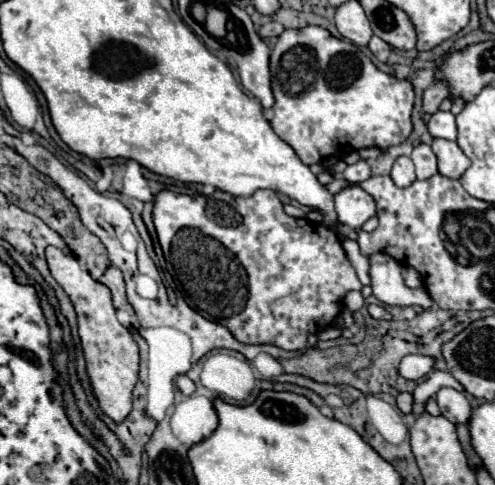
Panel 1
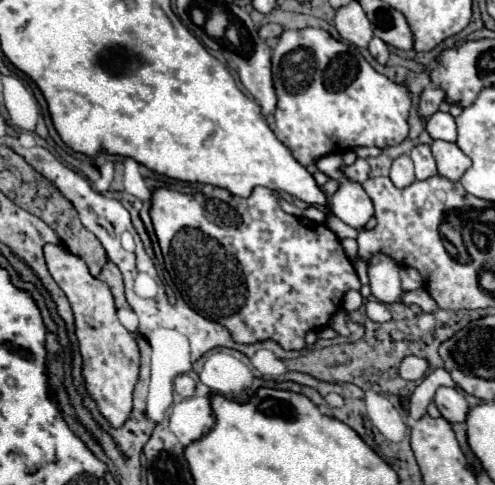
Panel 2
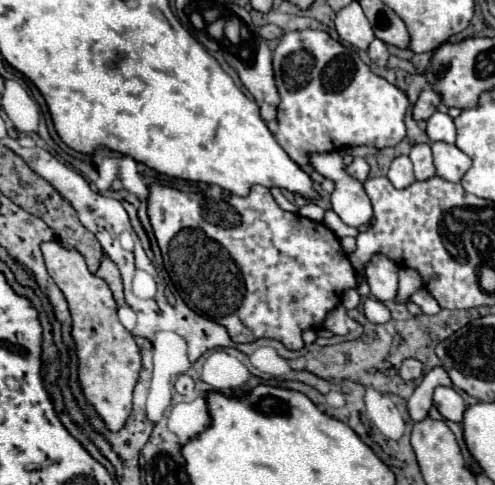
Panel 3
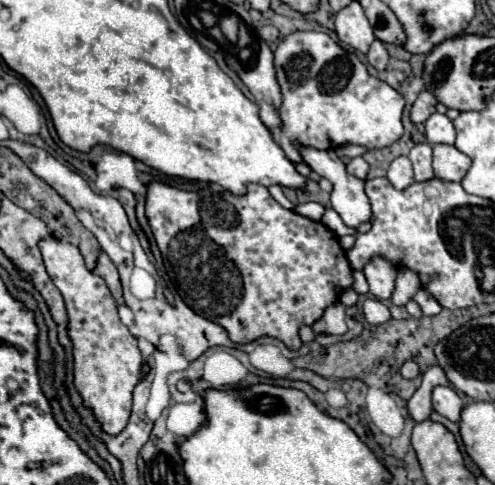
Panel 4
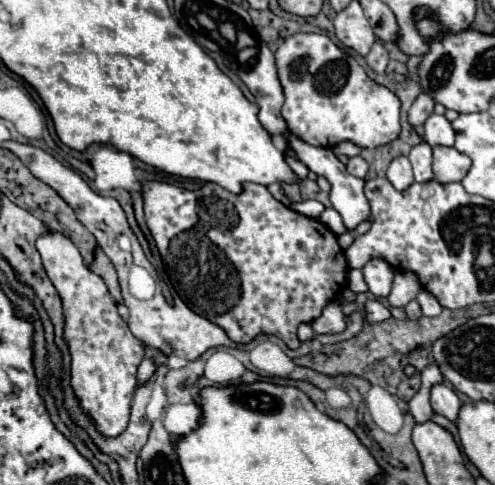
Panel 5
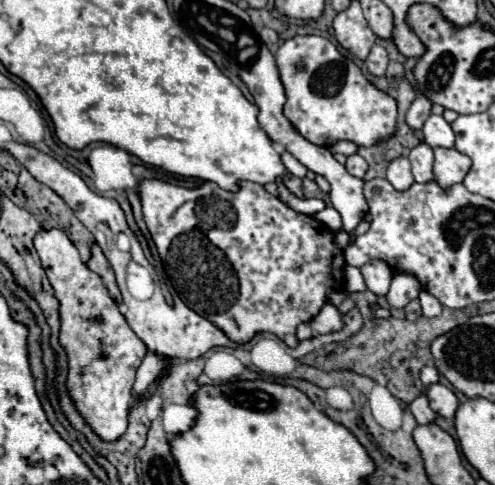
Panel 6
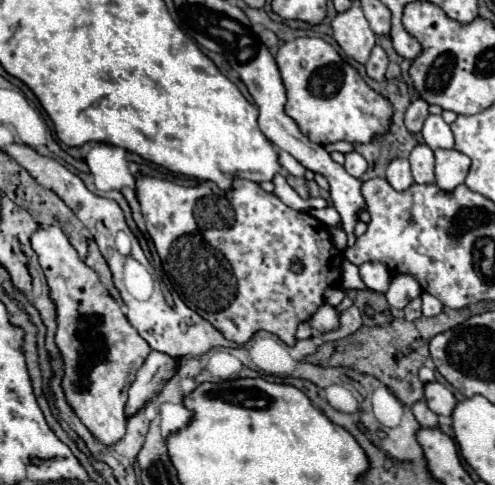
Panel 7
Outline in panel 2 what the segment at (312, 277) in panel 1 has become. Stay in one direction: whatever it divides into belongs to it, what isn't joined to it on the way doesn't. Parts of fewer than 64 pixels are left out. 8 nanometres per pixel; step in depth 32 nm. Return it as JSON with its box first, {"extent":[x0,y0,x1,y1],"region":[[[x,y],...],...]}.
{"extent":[150,188,362,350],"region":[[[158,188],[152,194],[150,216],[166,270],[184,302],[206,320],[228,328],[236,342],[254,344],[274,340],[284,350],[302,350],[306,348],[306,332],[326,328],[342,306],[344,294],[362,288],[340,238],[324,224],[312,228],[312,220],[286,214],[276,194],[268,188],[256,188],[248,198],[232,196],[220,188],[214,188],[210,196]]]}

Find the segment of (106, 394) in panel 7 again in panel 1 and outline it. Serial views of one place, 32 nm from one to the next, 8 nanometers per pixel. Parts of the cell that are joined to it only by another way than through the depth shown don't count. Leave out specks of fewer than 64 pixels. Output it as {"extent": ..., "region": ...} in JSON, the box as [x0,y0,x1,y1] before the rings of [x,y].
{"extent":[46,246,138,422],"region":[[[48,246],[46,260],[50,266],[50,274],[64,288],[64,292],[70,296],[76,308],[78,334],[80,334],[86,364],[88,364],[88,376],[90,376],[92,390],[100,402],[100,408],[112,420],[120,422],[132,410],[132,388],[138,380],[138,346],[132,334],[128,332],[128,328],[116,320],[116,310],[112,306],[110,290],[104,284],[96,282],[88,274],[88,270],[78,262],[78,258],[68,256],[54,246]]]}

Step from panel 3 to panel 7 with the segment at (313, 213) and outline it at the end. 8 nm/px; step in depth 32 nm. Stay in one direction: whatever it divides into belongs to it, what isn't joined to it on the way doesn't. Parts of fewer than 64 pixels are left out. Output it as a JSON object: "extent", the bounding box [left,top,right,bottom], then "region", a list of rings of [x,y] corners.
{"extent":[272,174,328,212],"region":[[[278,174],[278,176],[272,180],[274,186],[276,186],[274,194],[276,194],[284,204],[288,204],[290,208],[294,208],[294,210],[298,210],[298,212],[310,212],[310,210],[314,210],[314,208],[326,208],[326,206],[328,206],[328,202],[326,202],[324,198],[308,198],[308,200],[300,198],[300,196],[286,184],[286,180],[280,178],[280,176],[282,176],[282,174]]]}

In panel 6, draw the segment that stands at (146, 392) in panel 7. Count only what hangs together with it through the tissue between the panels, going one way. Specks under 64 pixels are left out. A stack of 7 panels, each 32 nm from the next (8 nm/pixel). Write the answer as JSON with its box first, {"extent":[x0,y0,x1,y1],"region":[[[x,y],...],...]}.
{"extent":[132,352,166,400],"region":[[[152,352],[146,354],[146,358],[142,360],[142,364],[140,364],[138,372],[136,372],[136,382],[134,382],[134,390],[132,390],[134,400],[138,400],[142,394],[146,394],[154,386],[156,378],[160,376],[160,372],[164,368],[166,368],[164,358],[160,358],[158,354],[152,354]]]}

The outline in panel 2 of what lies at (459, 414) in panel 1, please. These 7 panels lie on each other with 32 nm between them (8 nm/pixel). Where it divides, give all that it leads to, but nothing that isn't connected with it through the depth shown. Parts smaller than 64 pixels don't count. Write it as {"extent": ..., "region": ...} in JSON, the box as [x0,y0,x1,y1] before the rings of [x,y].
{"extent":[434,388,470,422],"region":[[[438,388],[436,396],[434,396],[434,402],[440,408],[440,414],[448,422],[466,422],[470,406],[468,406],[466,398],[458,390],[454,390],[454,388]]]}

